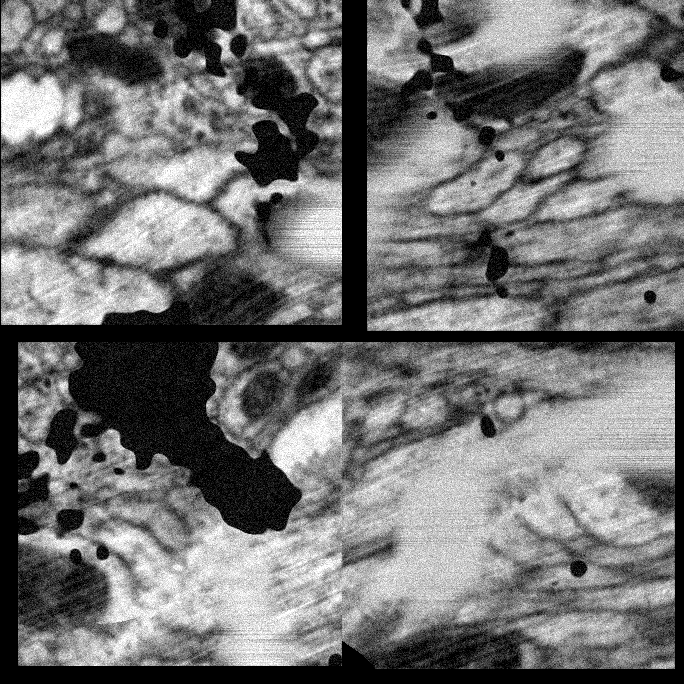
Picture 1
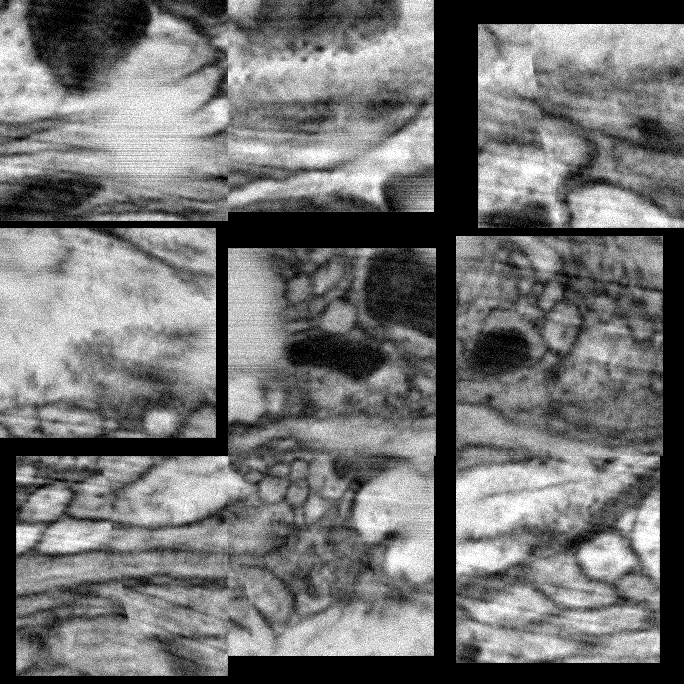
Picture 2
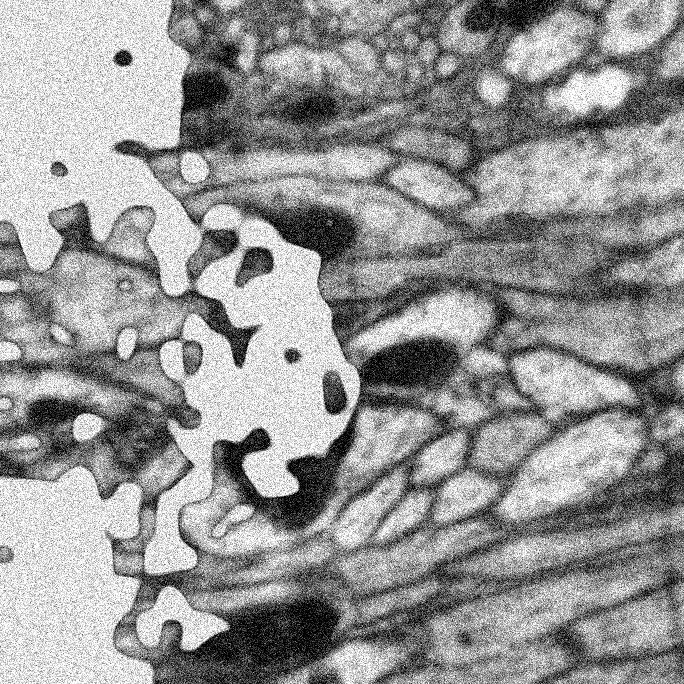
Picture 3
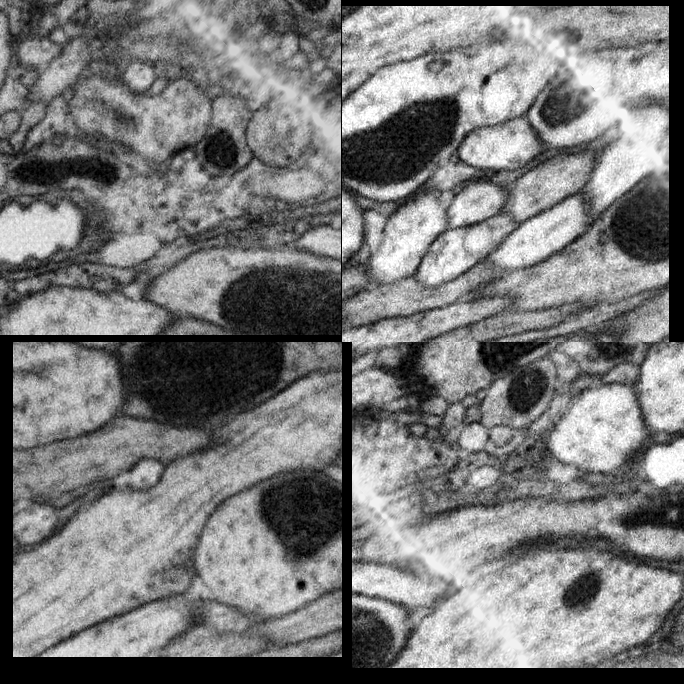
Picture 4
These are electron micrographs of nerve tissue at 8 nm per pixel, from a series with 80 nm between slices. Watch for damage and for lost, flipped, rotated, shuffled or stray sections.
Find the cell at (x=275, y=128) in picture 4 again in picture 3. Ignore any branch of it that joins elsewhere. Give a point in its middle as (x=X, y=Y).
(x=246, y=56)

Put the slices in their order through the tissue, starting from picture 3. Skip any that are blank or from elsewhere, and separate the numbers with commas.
3, 2, 1, 4

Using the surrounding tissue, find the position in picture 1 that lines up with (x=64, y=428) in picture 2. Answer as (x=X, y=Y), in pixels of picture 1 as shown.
(x=429, y=416)

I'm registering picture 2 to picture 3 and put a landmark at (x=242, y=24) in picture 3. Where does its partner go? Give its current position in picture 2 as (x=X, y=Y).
(x=557, y=290)

